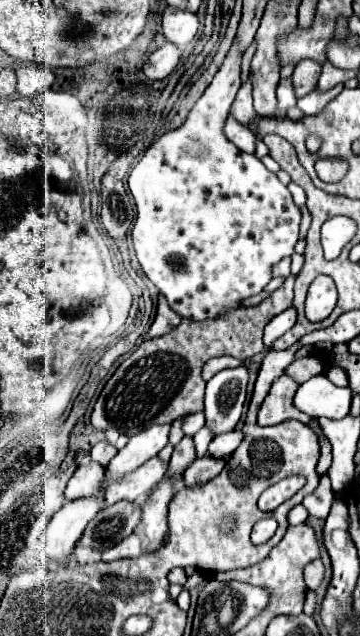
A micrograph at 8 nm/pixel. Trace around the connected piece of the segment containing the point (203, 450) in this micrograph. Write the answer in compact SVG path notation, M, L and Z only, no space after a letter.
M201 427L195 433L193 439L195 439L195 447L197 447L197 457L205 457L207 455L207 445L213 439L213 431L209 431L209 427Z

